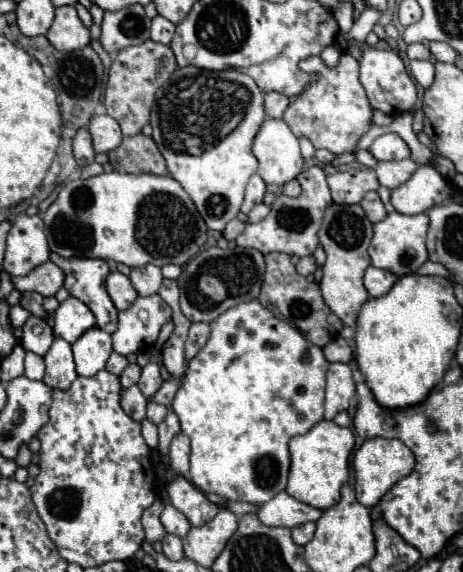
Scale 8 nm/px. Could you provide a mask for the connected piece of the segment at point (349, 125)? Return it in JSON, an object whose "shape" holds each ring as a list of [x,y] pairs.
{"shape":[[[341,51],[339,63],[329,67],[321,57],[311,57],[307,63],[319,63],[319,81],[311,83],[301,95],[293,97],[283,119],[297,137],[307,137],[315,149],[323,147],[337,155],[355,151],[359,137],[369,129],[373,109],[367,101],[365,89],[359,81],[359,61],[349,53]]]}

